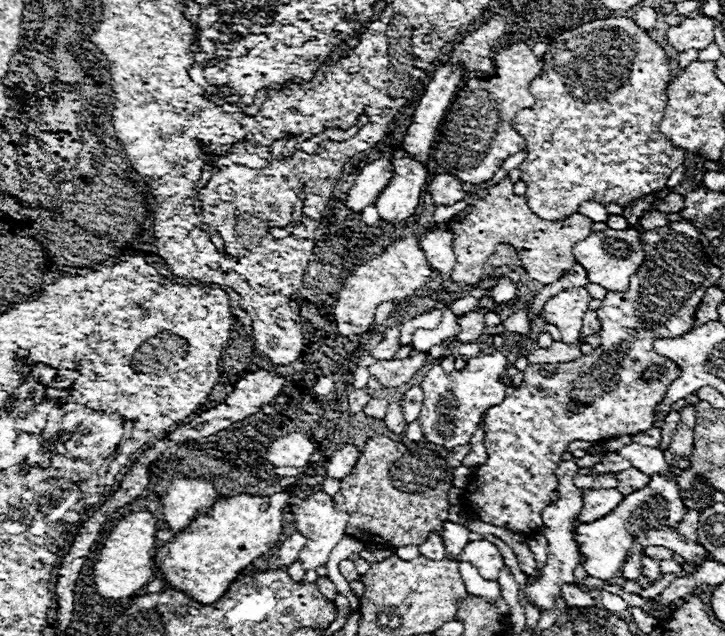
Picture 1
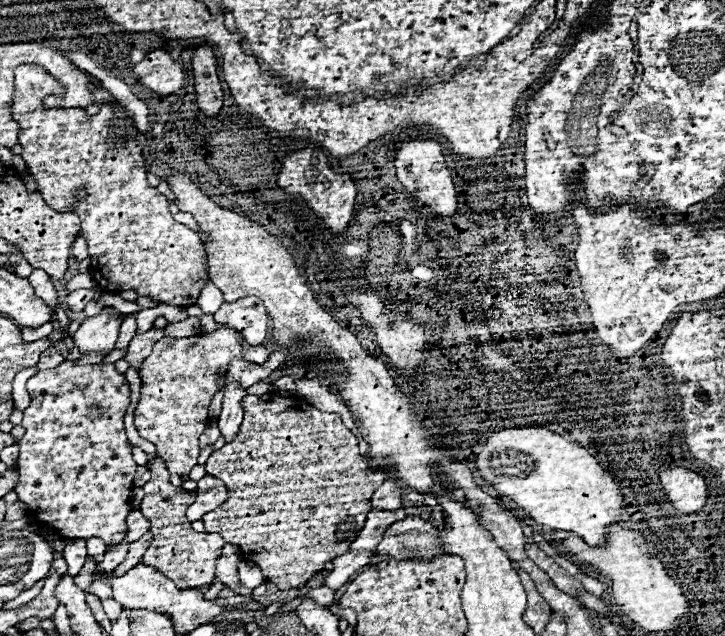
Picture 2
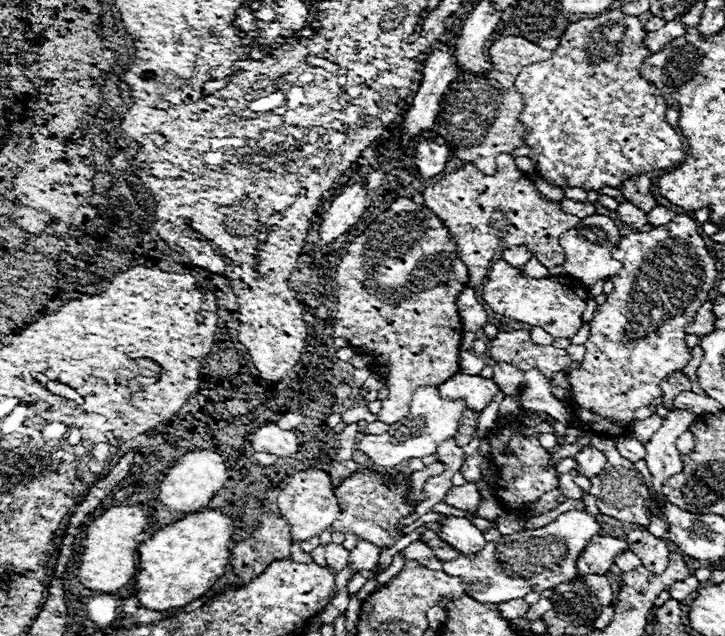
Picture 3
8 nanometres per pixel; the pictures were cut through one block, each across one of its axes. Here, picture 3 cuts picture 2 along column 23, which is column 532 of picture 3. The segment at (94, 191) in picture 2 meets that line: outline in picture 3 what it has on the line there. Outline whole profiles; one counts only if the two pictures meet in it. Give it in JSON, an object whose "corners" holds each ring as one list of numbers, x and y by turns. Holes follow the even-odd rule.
{"corners":[[608,10,608,12,602,12,596,18,582,18,578,22,568,24,566,32,560,36,558,48,554,50,554,54,548,60,538,62,538,64,530,64,530,66,526,66,518,74,514,88,524,96,524,112,522,112,520,120,528,128,528,132,526,132,526,146,532,148,530,158,536,162,538,172,542,176,546,176,552,184,556,184,560,188,584,188,586,192,588,190,600,190,602,186,614,186,614,188,618,188,624,180,628,180,628,178,632,178,636,174,646,174,646,172,654,172,654,170,670,170,670,168,682,164,682,160,684,160,686,154,684,154,684,148,682,148,682,142,680,142,680,134,674,132,668,126,668,122,666,122,666,102,660,96,660,92,656,92,656,88,652,84,648,84,638,74,638,68,642,66,644,58,650,56,650,52,642,46,644,36,646,36,644,26,640,24,640,20,636,16,628,16,628,14,620,12,620,10]]}

